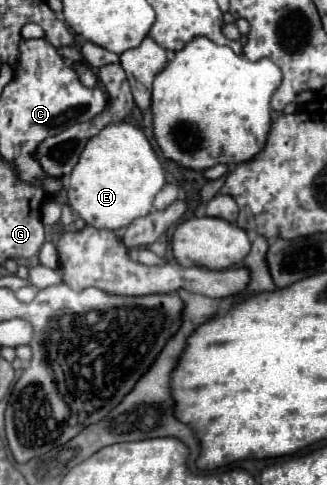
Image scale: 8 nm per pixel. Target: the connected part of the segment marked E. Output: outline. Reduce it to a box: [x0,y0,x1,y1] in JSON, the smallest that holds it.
[69,121,165,230]

